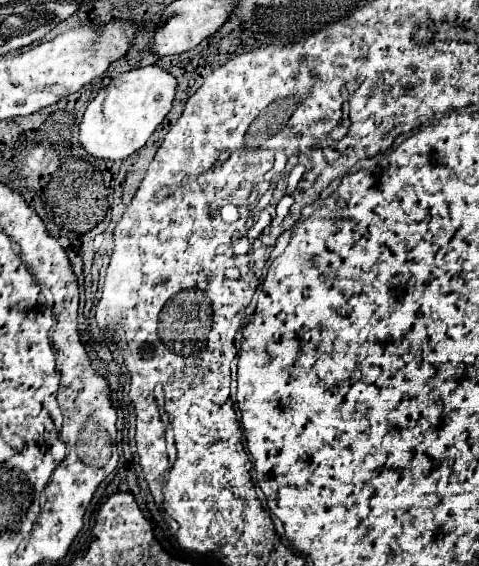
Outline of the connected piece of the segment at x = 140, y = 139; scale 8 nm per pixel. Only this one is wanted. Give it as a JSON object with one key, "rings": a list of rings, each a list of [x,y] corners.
{"rings":[[[145,66],[131,72],[123,72],[113,78],[91,100],[79,126],[79,138],[83,148],[103,160],[123,160],[135,150],[143,148],[155,128],[169,114],[177,92],[177,80],[159,66]]]}

